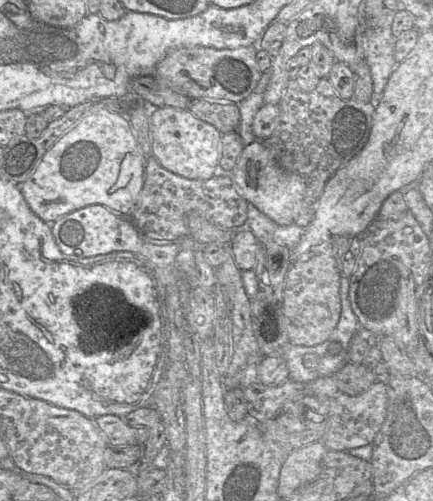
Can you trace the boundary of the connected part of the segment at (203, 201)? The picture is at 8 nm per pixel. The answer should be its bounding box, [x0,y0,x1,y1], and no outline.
[129,157,247,245]

